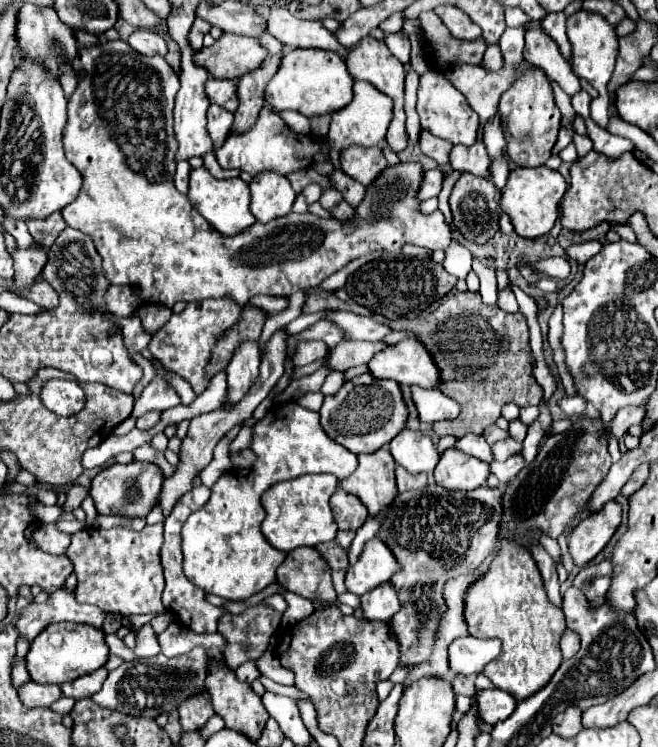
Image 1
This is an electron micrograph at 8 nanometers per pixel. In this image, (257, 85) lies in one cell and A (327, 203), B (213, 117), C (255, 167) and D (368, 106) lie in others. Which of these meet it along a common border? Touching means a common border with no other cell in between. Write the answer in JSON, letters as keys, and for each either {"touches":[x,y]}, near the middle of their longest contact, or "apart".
{"A":"apart","B":{"touches":[233,121]},"C":{"touches":[251,126]},"D":"apart"}

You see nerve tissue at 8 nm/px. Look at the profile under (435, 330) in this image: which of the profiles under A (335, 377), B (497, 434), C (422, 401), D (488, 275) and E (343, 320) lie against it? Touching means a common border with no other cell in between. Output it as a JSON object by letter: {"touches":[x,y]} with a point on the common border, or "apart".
{"A":"apart","B":{"touches":[486,428]},"C":{"touches":[454,400]},"D":{"touches":[484,301]},"E":{"touches":[382,322]}}

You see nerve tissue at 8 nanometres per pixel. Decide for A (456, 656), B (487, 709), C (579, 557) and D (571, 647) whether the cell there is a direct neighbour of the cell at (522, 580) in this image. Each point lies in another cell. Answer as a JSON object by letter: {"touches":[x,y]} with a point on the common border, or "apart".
{"A":{"touches":[489,638]},"B":{"touches":[508,692]},"C":"apart","D":{"touches":[559,644]}}

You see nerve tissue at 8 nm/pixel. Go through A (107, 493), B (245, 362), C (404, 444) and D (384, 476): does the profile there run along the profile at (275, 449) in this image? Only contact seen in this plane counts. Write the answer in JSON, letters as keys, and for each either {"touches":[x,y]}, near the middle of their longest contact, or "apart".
{"A":"apart","B":"apart","C":"apart","D":{"touches":[352,471]}}

